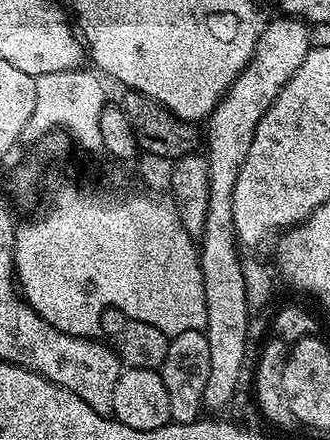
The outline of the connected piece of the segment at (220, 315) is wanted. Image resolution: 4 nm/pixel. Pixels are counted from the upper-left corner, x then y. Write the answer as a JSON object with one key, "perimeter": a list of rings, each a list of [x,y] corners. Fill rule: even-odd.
{"perimeter":[[[287,16],[273,17],[268,26],[262,32],[258,44],[254,48],[252,58],[242,68],[242,72],[230,84],[230,88],[222,96],[222,100],[214,107],[212,113],[206,119],[206,157],[209,166],[209,210],[206,212],[205,228],[199,239],[200,267],[202,268],[202,280],[204,281],[204,295],[206,296],[206,316],[208,325],[206,333],[210,344],[210,376],[206,379],[204,389],[203,409],[222,411],[229,405],[234,396],[234,388],[237,387],[238,376],[241,373],[242,358],[246,356],[246,346],[250,339],[248,333],[248,313],[250,307],[247,300],[246,280],[243,279],[243,261],[238,249],[236,237],[236,225],[234,224],[234,212],[232,211],[232,197],[234,196],[234,184],[238,180],[238,172],[250,152],[250,144],[254,140],[254,132],[262,120],[262,116],[274,104],[278,92],[286,88],[290,76],[298,72],[302,60],[306,60],[310,49],[310,26],[309,23],[299,18]]]}

